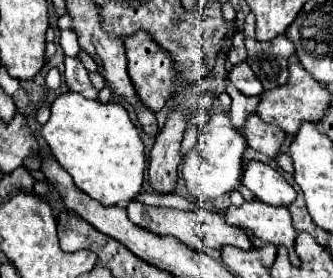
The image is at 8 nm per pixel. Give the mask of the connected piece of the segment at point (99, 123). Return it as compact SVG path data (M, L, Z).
M59 94L51 104L51 118L41 126L41 134L51 148L53 158L67 170L85 194L93 200L115 206L127 204L141 192L147 168L139 128L131 122L129 112L119 102L99 104L81 94Z

